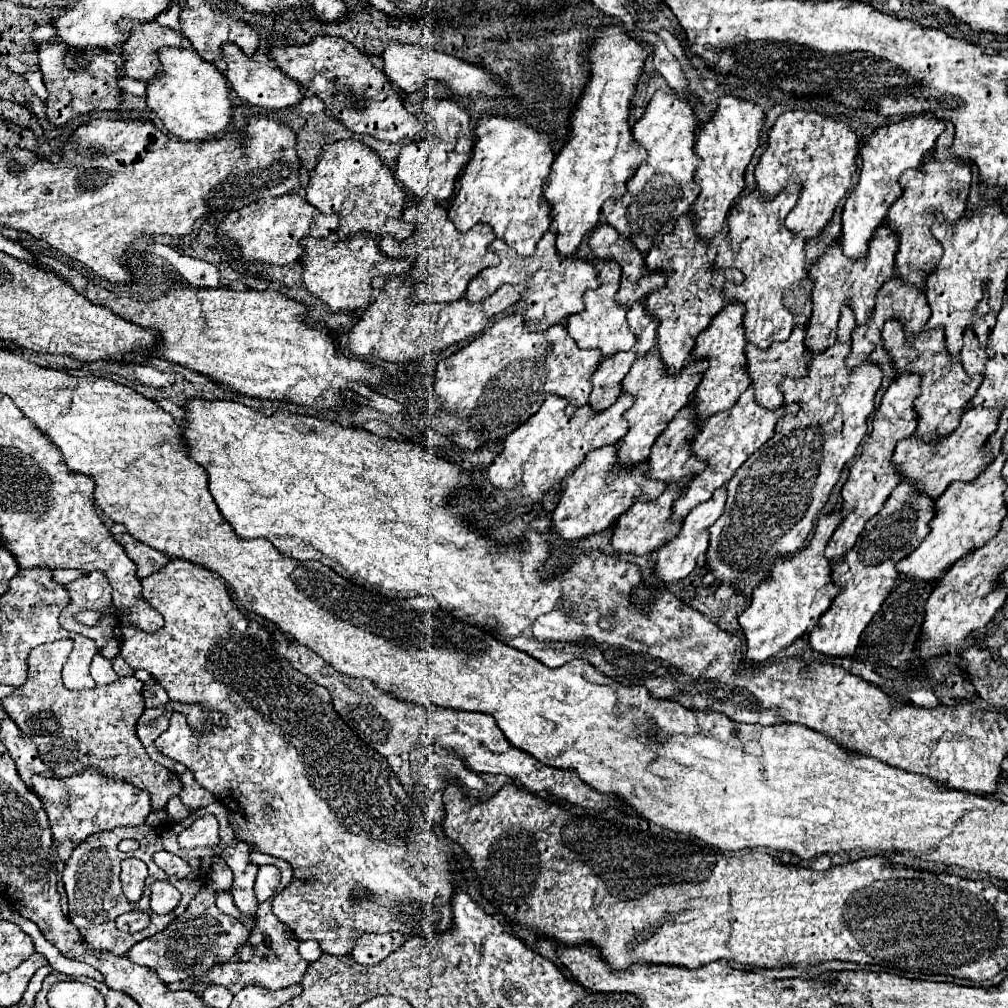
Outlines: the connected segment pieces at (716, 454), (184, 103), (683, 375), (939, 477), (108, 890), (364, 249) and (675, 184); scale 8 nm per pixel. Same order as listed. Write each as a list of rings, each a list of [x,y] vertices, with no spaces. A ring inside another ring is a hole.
[[[750,385],[738,397],[738,401],[734,403],[734,409],[728,409],[728,411],[716,413],[714,417],[708,417],[702,423],[701,430],[692,442],[692,452],[697,457],[706,459],[708,467],[700,475],[696,475],[690,481],[690,485],[686,487],[686,491],[674,501],[672,519],[676,519],[676,517],[684,519],[692,507],[708,501],[718,487],[726,485],[730,481],[730,477],[734,477],[736,469],[774,435],[776,421],[782,417],[785,411],[785,405],[782,405],[780,409],[766,409],[760,403],[756,403],[754,385]]]
[[[190,47],[158,51],[162,69],[146,85],[146,105],[164,121],[166,131],[180,141],[210,141],[224,135],[232,117],[228,85],[214,63],[204,61]]]
[[[656,349],[646,353],[644,357],[636,359],[630,373],[622,381],[622,391],[624,393],[634,393],[636,401],[634,407],[630,407],[624,417],[630,423],[628,435],[622,439],[620,445],[620,463],[624,465],[636,465],[642,463],[658,439],[658,435],[666,429],[670,419],[674,419],[674,413],[678,413],[682,407],[686,407],[692,399],[692,393],[696,391],[698,383],[702,381],[702,373],[708,369],[706,361],[696,361],[696,363],[686,363],[678,373],[668,373],[666,365],[662,363],[660,355]]]
[[[968,407],[962,415],[960,427],[938,441],[928,443],[922,437],[918,437],[918,433],[912,433],[910,437],[898,441],[894,451],[894,463],[896,467],[900,467],[902,477],[916,479],[920,489],[926,489],[932,497],[940,497],[940,493],[952,481],[972,481],[990,465],[990,461],[994,461],[994,457],[984,455],[984,447],[988,443],[988,437],[996,433],[1000,415],[1002,409]]]
[[[214,801],[212,805],[208,807],[202,807],[198,809],[196,815],[190,815],[186,821],[182,823],[162,823],[162,825],[140,825],[140,827],[130,827],[130,829],[114,829],[110,833],[98,833],[98,837],[90,837],[86,839],[82,845],[78,845],[78,849],[74,849],[70,861],[66,861],[66,867],[64,867],[64,873],[62,873],[62,881],[64,881],[64,889],[66,889],[66,895],[68,895],[68,917],[70,921],[78,927],[78,931],[82,933],[82,939],[92,947],[92,949],[98,949],[98,951],[110,951],[114,955],[126,955],[130,951],[130,947],[158,931],[162,931],[168,923],[172,923],[178,915],[182,915],[186,911],[186,905],[188,901],[194,899],[196,891],[200,887],[206,885],[206,877],[208,877],[208,869],[210,869],[210,863],[212,863],[212,857],[214,857],[214,851],[220,851],[222,847],[226,847],[230,841],[234,841],[234,831],[232,827],[228,825],[228,817],[230,817],[230,811],[220,805],[218,801]],[[204,815],[214,815],[218,819],[218,825],[220,825],[220,843],[216,847],[196,847],[196,849],[182,849],[178,845],[178,835],[180,831],[188,829],[192,825],[192,821],[196,821],[198,817],[204,817]],[[126,837],[146,837],[146,865],[148,865],[148,879],[146,879],[146,903],[128,903],[126,897],[122,897],[122,887],[120,887],[120,863],[130,857],[130,853],[120,853],[116,847],[122,839]],[[156,851],[172,851],[174,855],[182,857],[184,861],[188,861],[190,865],[190,875],[184,877],[182,881],[174,879],[174,885],[178,887],[178,891],[182,893],[182,903],[178,903],[178,909],[168,913],[168,915],[158,915],[158,917],[152,917],[152,925],[140,933],[122,933],[118,931],[114,925],[116,917],[122,915],[122,913],[128,913],[128,911],[150,911],[150,885],[154,881],[166,881],[168,875],[164,871],[160,871],[160,867],[154,863],[154,853]]]
[[[356,233],[346,239],[316,239],[304,237],[302,241],[306,257],[302,261],[304,287],[318,299],[322,299],[332,311],[362,309],[376,299],[382,285],[378,281],[386,275],[404,275],[412,269],[412,259],[392,259],[378,247],[374,233]]]
[[[656,91],[654,97],[650,99],[644,115],[636,121],[632,133],[634,139],[646,147],[648,159],[638,167],[638,171],[632,175],[632,179],[626,183],[626,193],[618,201],[608,201],[604,207],[604,217],[606,221],[618,229],[622,235],[626,235],[642,253],[648,253],[650,247],[666,233],[674,231],[674,225],[680,215],[684,215],[690,205],[696,201],[700,189],[694,181],[694,171],[698,167],[700,157],[694,155],[694,143],[696,143],[696,127],[698,119],[690,107],[690,103],[684,97],[676,97],[676,93],[664,93]]]

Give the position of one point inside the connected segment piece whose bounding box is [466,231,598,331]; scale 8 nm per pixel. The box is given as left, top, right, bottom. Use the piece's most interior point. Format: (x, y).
(554, 285)

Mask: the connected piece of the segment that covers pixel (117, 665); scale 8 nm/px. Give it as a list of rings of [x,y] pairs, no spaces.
[[[120,653],[112,659],[112,667],[114,667],[114,671],[118,673],[118,675],[122,675],[122,677],[130,677],[130,675],[134,675],[136,671],[120,657]]]

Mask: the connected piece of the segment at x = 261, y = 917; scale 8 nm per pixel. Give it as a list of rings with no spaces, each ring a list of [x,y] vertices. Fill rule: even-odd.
[[[272,897],[262,903],[258,911],[258,927],[250,933],[248,943],[254,947],[254,955],[250,961],[226,961],[226,963],[216,963],[210,967],[202,977],[208,985],[224,985],[226,989],[244,989],[246,985],[260,985],[266,989],[282,989],[288,985],[296,985],[302,981],[308,961],[304,961],[298,955],[298,941],[288,937],[290,929],[282,925],[276,915],[272,913]]]

